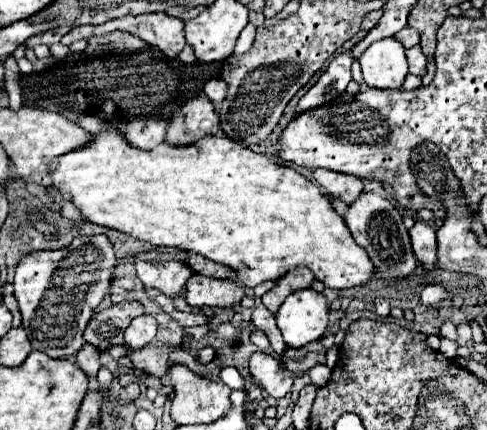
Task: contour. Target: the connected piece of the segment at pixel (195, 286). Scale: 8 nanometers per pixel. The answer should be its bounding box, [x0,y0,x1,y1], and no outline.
[185,273,243,307]

